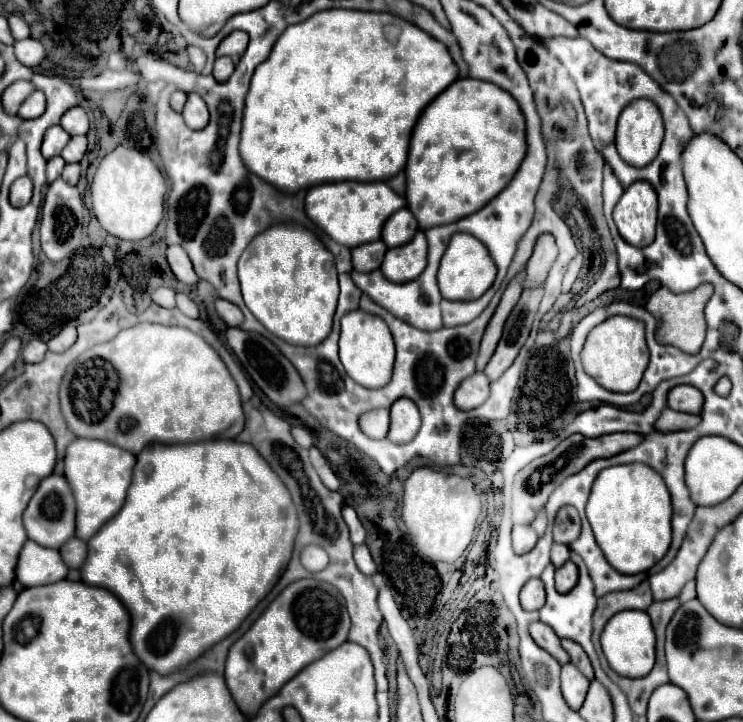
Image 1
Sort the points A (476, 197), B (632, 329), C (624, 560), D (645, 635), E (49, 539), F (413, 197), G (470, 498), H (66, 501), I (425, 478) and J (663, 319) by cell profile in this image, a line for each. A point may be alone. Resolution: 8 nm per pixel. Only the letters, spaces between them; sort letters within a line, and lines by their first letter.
A F
B
C
D
E H
G I
J

